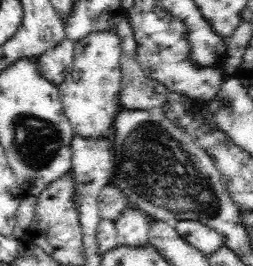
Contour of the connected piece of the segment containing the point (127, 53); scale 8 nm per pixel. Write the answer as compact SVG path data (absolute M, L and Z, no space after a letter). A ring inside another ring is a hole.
M125 16L117 22L116 35L120 38L121 69L119 100L125 109L149 110L167 104L166 95L157 93L154 83L145 76L139 61L136 59L136 42L128 18Z

